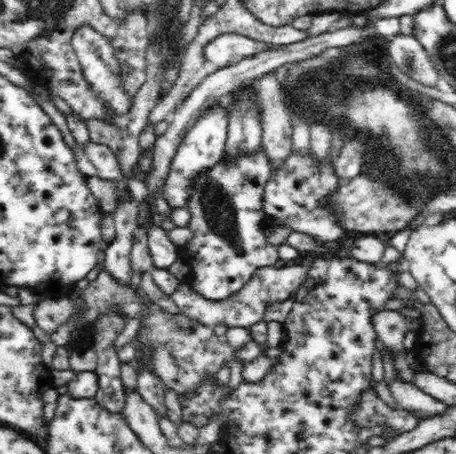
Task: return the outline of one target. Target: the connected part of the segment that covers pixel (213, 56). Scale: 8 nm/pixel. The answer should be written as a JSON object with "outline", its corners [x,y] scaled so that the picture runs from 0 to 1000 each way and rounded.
{"outline":[[[485,73],[443,101],[452,139],[487,152],[575,115],[575,93],[526,73]]]}

